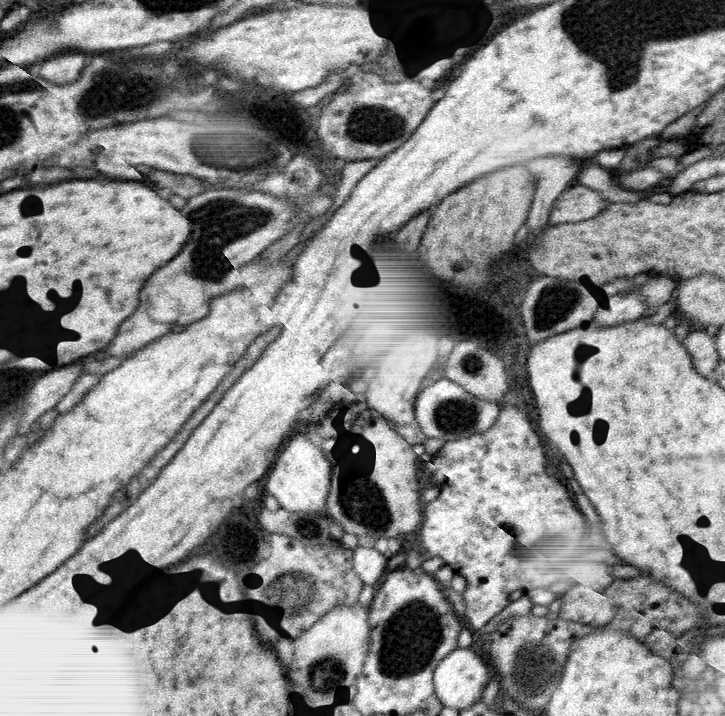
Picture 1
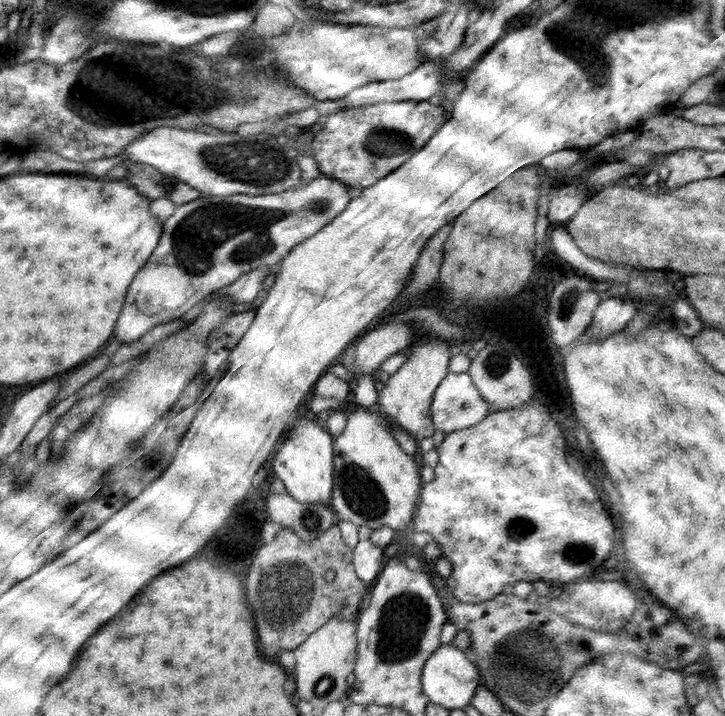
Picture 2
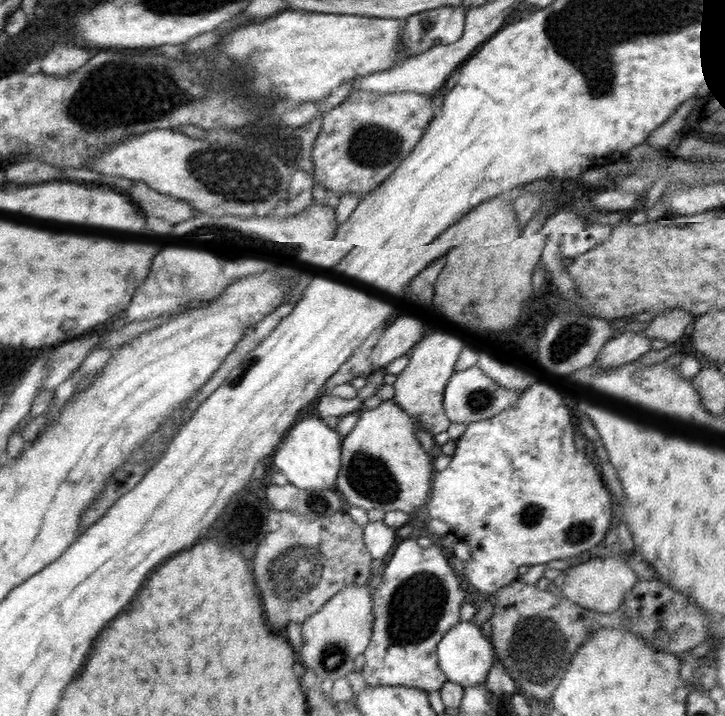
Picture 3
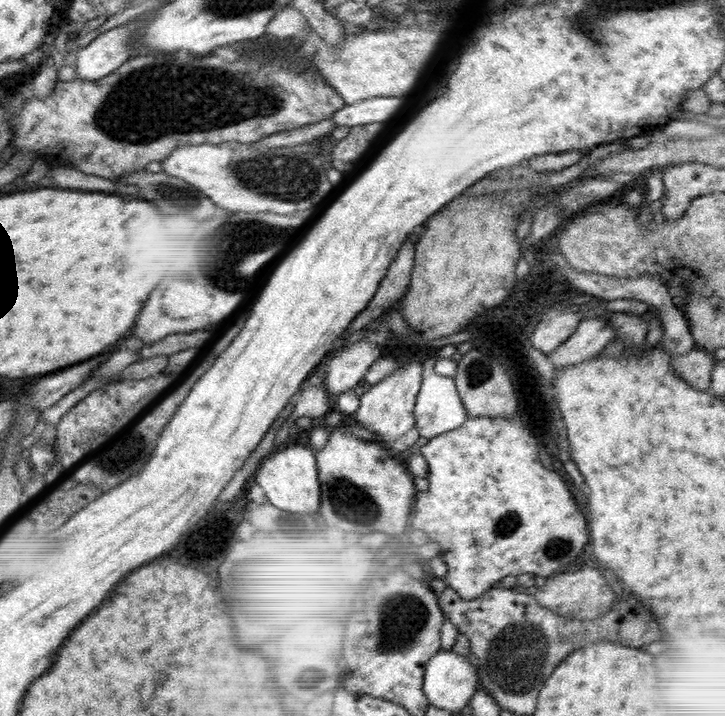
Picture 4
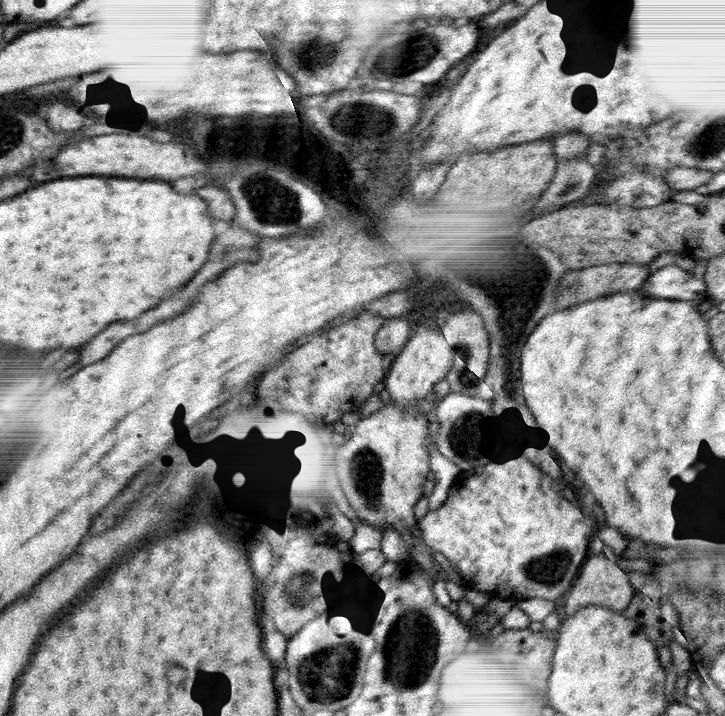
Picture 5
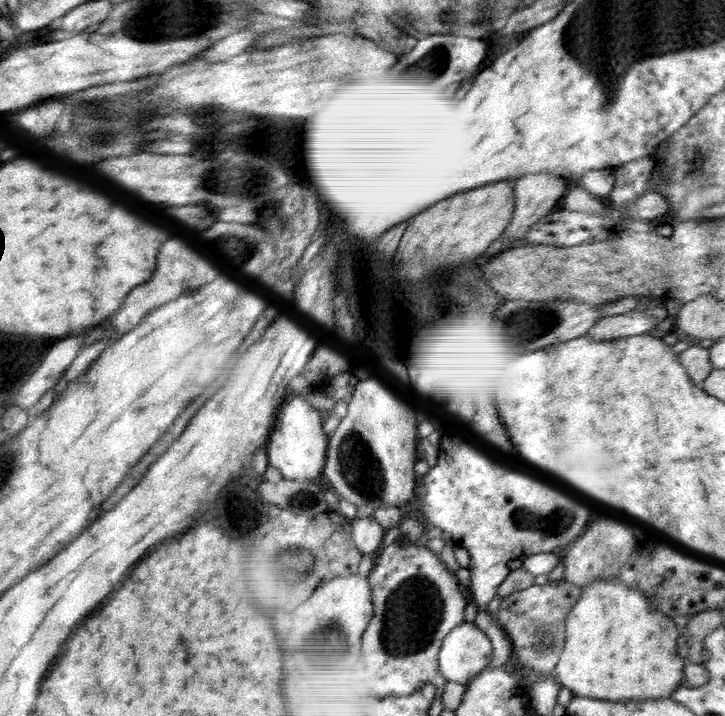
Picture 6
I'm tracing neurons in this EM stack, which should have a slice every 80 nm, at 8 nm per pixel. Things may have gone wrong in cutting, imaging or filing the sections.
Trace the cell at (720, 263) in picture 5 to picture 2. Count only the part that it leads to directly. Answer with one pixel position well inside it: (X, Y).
(719, 301)

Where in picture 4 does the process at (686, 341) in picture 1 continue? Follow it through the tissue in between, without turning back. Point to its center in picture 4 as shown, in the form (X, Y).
(696, 367)

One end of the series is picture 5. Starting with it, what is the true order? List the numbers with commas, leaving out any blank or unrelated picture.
5, 6, 1, 3, 2, 4

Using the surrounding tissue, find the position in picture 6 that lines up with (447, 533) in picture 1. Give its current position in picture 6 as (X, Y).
(446, 505)

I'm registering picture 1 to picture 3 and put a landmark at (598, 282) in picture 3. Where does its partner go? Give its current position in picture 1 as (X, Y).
(582, 252)

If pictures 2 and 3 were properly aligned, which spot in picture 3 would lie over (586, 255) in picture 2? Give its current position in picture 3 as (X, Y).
(591, 297)

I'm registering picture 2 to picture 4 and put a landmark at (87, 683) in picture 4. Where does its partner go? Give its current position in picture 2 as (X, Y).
(107, 691)

